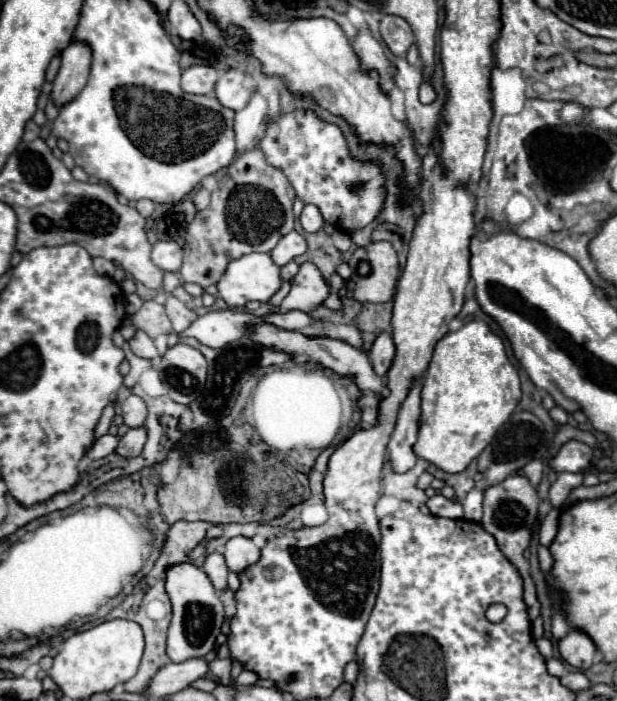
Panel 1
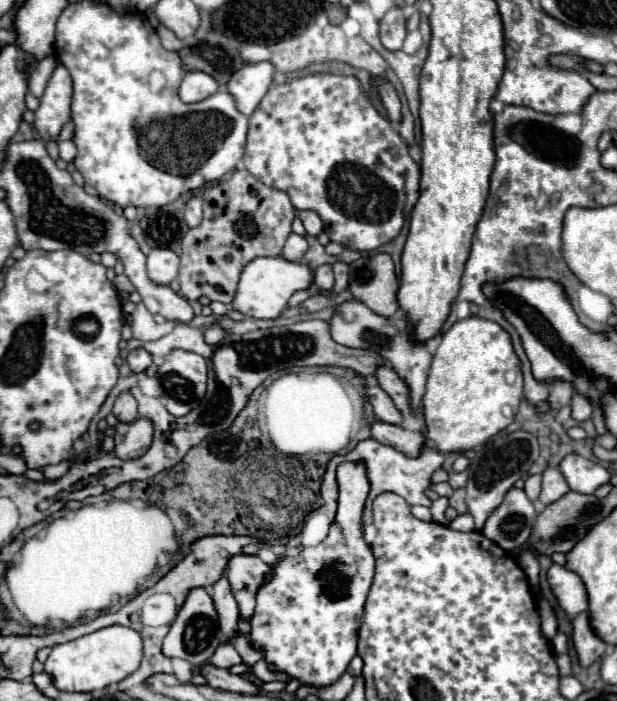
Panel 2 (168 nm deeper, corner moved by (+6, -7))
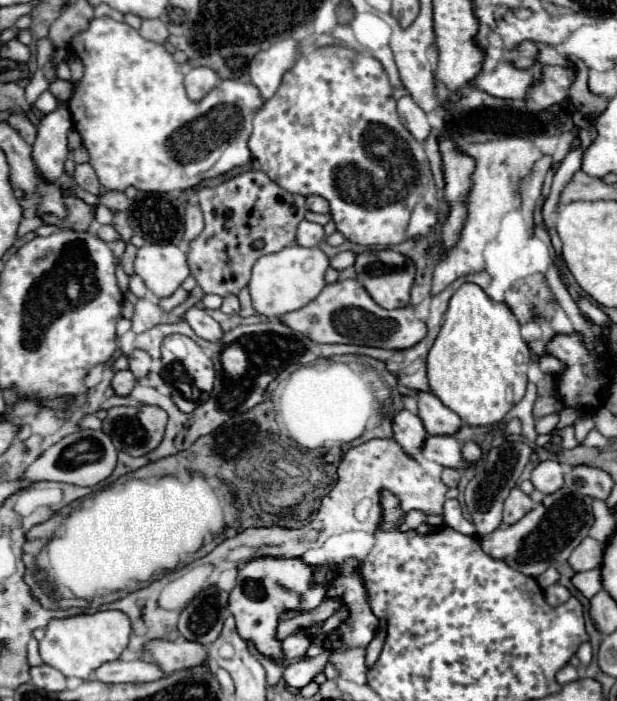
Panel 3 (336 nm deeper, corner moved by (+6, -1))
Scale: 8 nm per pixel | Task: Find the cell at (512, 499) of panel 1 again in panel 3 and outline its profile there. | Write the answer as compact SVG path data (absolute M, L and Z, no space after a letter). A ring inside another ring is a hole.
M514 487L514 489L510 491L510 495L506 497L506 501L504 501L504 523L506 523L506 525L516 523L516 521L518 521L520 517L524 517L532 507L534 507L534 501L532 501L526 493L522 493L518 487Z

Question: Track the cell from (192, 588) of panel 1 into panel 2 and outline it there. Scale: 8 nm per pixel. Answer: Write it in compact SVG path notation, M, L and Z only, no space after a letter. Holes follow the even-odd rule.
M192 589L188 593L182 609L178 611L176 621L170 625L170 631L168 631L164 645L162 645L162 653L166 657L180 657L180 659L186 659L190 663L208 661L214 655L220 641L222 641L222 633L220 633L218 613L214 609L212 597L208 595L206 589Z

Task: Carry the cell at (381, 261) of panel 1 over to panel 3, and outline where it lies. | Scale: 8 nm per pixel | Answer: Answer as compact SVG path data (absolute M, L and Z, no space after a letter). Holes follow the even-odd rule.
M382 249L382 251L364 251L356 257L354 263L356 269L356 279L360 285L368 291L368 295L384 309L398 309L406 307L410 303L410 285L416 275L416 267L408 257L402 257L396 251Z

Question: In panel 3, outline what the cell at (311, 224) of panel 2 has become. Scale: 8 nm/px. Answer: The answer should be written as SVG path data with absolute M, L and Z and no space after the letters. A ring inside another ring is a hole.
M312 195L312 197L306 199L306 209L314 211L314 213L328 213L328 201L324 201L322 197Z

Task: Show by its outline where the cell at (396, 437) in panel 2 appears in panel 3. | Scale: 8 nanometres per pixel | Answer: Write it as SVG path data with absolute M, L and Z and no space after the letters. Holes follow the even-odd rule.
M428 435L422 443L420 457L440 463L444 467L456 467L456 469L468 467L468 463L464 463L460 457L460 443L454 437L446 435Z

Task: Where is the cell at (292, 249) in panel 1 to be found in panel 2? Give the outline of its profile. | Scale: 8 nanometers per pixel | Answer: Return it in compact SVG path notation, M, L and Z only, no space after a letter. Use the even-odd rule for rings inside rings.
M292 233L284 245L282 257L286 257L288 261L300 261L306 251L308 251L308 241L302 235Z

